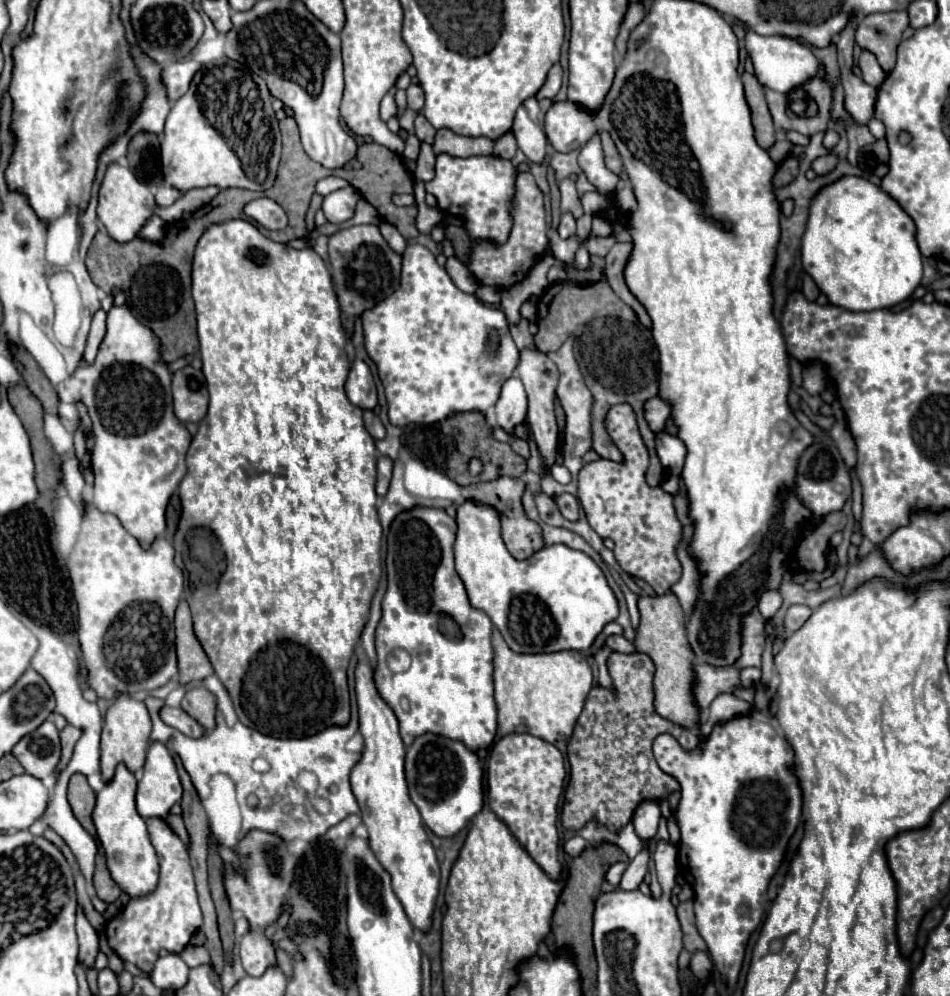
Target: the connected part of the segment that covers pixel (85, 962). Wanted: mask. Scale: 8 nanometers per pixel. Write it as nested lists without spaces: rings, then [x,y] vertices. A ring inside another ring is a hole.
[[[81,908],[77,912],[77,936],[79,936],[79,962],[83,970],[91,970],[99,954],[99,940],[95,928],[89,924]]]

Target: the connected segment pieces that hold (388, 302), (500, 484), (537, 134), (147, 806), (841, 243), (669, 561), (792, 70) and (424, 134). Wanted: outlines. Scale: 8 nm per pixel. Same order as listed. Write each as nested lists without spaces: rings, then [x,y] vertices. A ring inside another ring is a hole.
[[[409,244],[403,252],[399,288],[385,300],[377,302],[371,310],[365,310],[361,314],[361,320],[365,350],[369,358],[375,362],[379,378],[383,382],[389,408],[389,422],[393,426],[407,426],[411,422],[433,424],[449,418],[451,414],[471,410],[479,410],[485,414],[485,410],[497,402],[501,384],[507,378],[511,378],[519,360],[519,350],[509,334],[503,310],[493,308],[489,304],[485,306],[477,296],[461,292],[451,282],[445,268],[437,264],[435,256],[421,244]],[[493,330],[499,336],[499,344],[495,350],[487,346],[489,332]]]
[[[499,476],[497,480],[483,482],[483,484],[471,484],[463,490],[463,498],[475,498],[479,502],[493,504],[503,514],[503,518],[501,518],[503,520],[503,540],[505,540],[511,556],[517,560],[525,560],[545,546],[541,526],[525,516],[525,510],[521,504],[523,492],[525,492],[525,482],[521,478],[509,478],[509,476]]]
[[[527,98],[519,106],[511,132],[517,138],[517,146],[531,162],[543,162],[547,138],[539,122],[539,104],[535,98]]]
[[[153,742],[147,752],[143,776],[137,786],[137,812],[141,818],[167,818],[175,802],[181,800],[183,788],[165,744]]]
[[[845,176],[831,186],[825,186],[813,200],[805,234],[801,238],[801,262],[829,302],[851,312],[891,308],[913,296],[921,284],[923,264],[915,240],[915,224],[901,206],[881,188],[865,178]]]
[[[617,404],[617,414],[611,412],[605,420],[613,442],[621,448],[625,462],[597,460],[583,466],[579,472],[579,500],[587,514],[591,528],[601,538],[615,542],[615,558],[619,566],[645,582],[649,582],[657,594],[667,594],[669,588],[681,578],[681,562],[677,558],[677,546],[683,538],[683,526],[677,520],[673,496],[663,492],[661,486],[651,488],[645,482],[645,470],[649,466],[649,452],[639,434],[635,412],[629,404]]]
[[[747,30],[745,38],[743,38],[743,44],[745,44],[745,50],[747,50],[753,66],[755,66],[757,80],[763,86],[771,88],[771,90],[789,92],[795,86],[815,78],[817,72],[819,72],[819,60],[813,56],[813,52],[809,48],[805,48],[803,44],[799,44],[797,40],[793,40],[793,38],[787,38],[787,36],[761,36],[761,34],[755,34],[753,30]]]
[[[419,114],[417,120],[415,120],[415,134],[421,142],[427,142],[427,144],[433,144],[433,138],[435,138],[435,128]]]

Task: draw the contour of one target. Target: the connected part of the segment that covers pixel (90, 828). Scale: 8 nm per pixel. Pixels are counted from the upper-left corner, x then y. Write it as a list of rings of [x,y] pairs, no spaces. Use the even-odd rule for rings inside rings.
[[[73,774],[69,780],[69,790],[67,790],[67,800],[71,804],[71,810],[79,824],[89,832],[95,834],[95,826],[91,820],[93,808],[95,808],[95,792],[89,788],[87,778],[83,774]]]

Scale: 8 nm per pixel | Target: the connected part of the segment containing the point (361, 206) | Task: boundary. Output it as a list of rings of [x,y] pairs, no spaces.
[[[361,198],[359,204],[357,204],[355,216],[353,216],[349,222],[345,222],[343,226],[355,226],[355,224],[379,224],[377,210],[375,210],[369,202],[365,202],[363,198]]]

